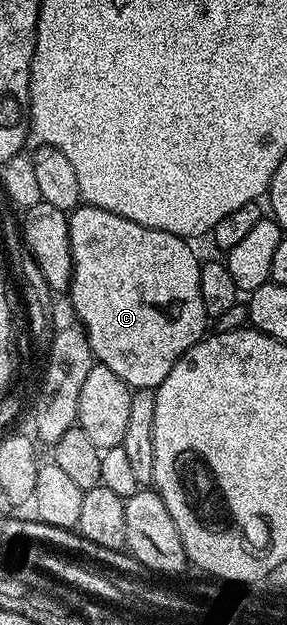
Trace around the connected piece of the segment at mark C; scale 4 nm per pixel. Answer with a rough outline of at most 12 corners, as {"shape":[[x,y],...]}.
{"shape":[[69,212],[68,298],[95,360],[156,389],[207,334],[200,259]]}

